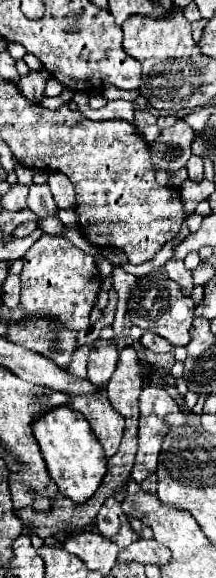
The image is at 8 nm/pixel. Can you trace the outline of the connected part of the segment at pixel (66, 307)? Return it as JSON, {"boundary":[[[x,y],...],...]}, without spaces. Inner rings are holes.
{"boundary":[[[41,235],[23,257],[21,271],[21,309],[25,317],[47,317],[61,321],[67,329],[89,327],[89,313],[101,289],[101,275],[93,255],[81,251],[71,241],[57,235]]]}

